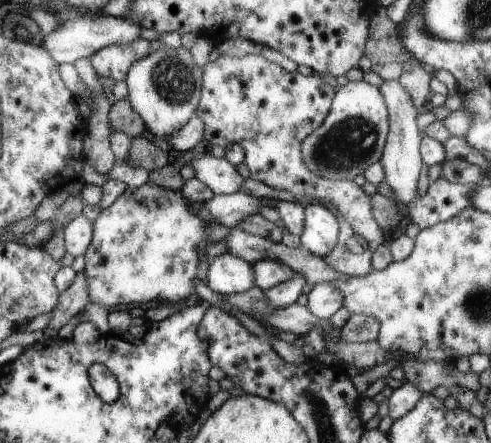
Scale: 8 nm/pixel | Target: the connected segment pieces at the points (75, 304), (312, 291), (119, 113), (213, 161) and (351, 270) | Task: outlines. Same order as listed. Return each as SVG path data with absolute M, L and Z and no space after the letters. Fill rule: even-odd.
M84 271L77 273L72 286L67 288L61 294L61 300L58 306L51 313L51 319L48 328L59 330L68 323L70 318L76 316L86 308L86 304L90 302L88 298L88 280L84 276Z
M317 284L306 291L307 307L314 316L327 320L342 308L342 292L332 284Z
M127 98L116 101L110 108L109 127L118 133L127 134L132 140L146 135L144 121L132 108Z
M212 153L192 161L191 165L196 172L195 178L204 182L215 195L228 196L240 192L242 184L246 181L246 178L238 173L236 166L225 158L214 157Z
M334 210L332 213L335 213L338 219L339 233L337 246L328 256L325 256L326 261L332 268L345 273L346 276L361 277L372 274L373 252L370 250L368 242L354 232L354 228L350 226L350 222L344 216L340 216Z

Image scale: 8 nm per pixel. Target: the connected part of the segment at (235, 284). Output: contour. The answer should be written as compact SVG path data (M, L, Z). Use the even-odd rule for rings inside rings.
M228 252L209 263L206 280L212 290L224 296L242 294L257 286L252 262Z

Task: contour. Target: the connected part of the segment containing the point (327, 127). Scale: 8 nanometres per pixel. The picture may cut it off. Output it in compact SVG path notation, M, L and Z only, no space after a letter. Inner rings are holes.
M349 81L345 86L339 87L338 94L332 103L332 110L326 116L325 122L320 124L302 144L305 165L314 174L333 181L354 181L358 175L363 175L366 168L376 164L381 158L386 134L389 134L389 105L385 96L382 96L381 88L372 86L364 81Z

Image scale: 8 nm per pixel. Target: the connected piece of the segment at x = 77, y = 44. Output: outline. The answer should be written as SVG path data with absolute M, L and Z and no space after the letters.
M100 16L100 18L73 17L62 21L50 34L39 34L31 37L30 40L38 43L42 48L50 52L50 56L58 61L58 64L64 62L74 63L77 60L90 58L100 52L106 46L118 44L133 43L140 38L142 26L137 21L128 20L128 18L118 18L112 16Z

